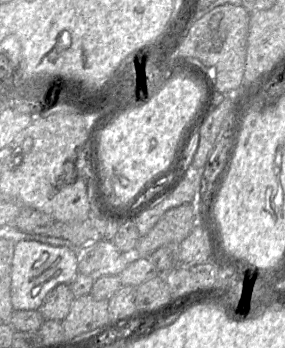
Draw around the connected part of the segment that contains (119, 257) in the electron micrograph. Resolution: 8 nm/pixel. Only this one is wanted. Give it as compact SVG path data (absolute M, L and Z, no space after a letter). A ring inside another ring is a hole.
M111 240L90 242L77 249L78 273L96 280L102 276L119 275L130 256L123 254Z

